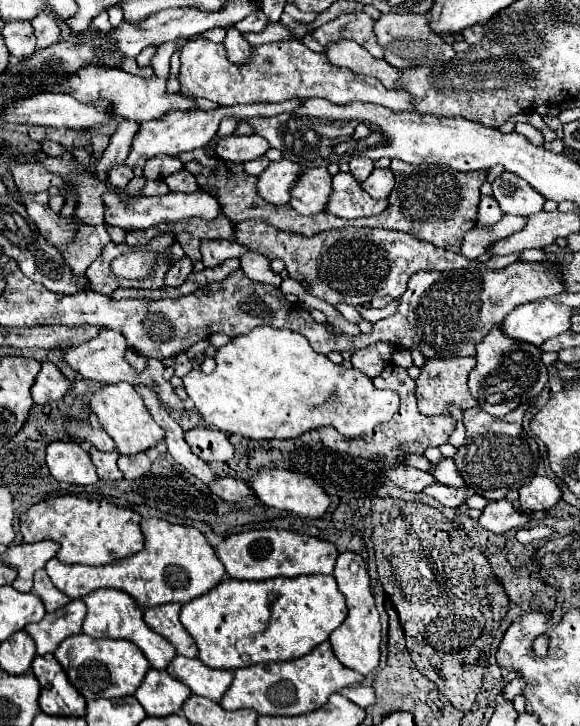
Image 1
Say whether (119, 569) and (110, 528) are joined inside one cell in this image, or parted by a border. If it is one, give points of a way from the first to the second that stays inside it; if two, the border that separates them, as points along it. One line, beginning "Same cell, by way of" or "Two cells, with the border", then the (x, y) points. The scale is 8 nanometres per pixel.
Two cells, with the border (56, 557), (60, 562), (67, 565), (101, 566), (109, 564), (114, 560), (137, 554), (144, 548), (144, 535), (140, 528), (142, 518)

